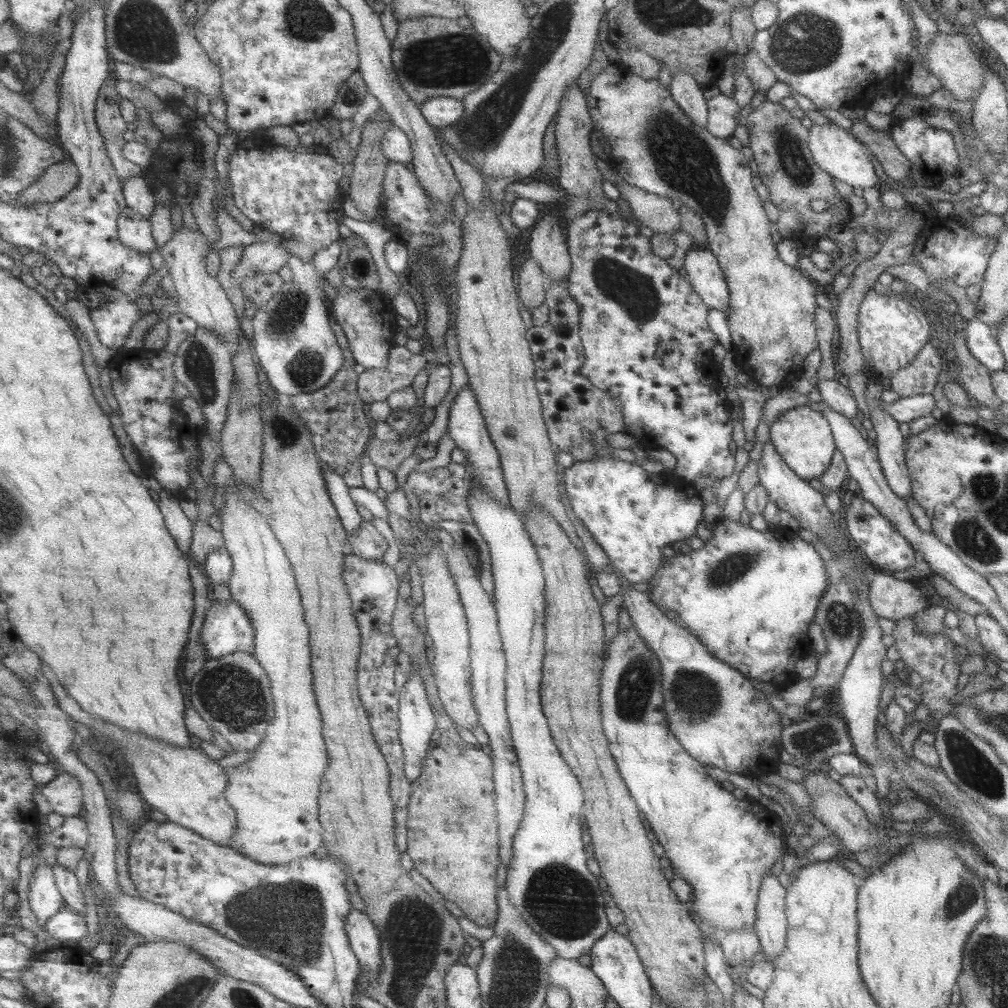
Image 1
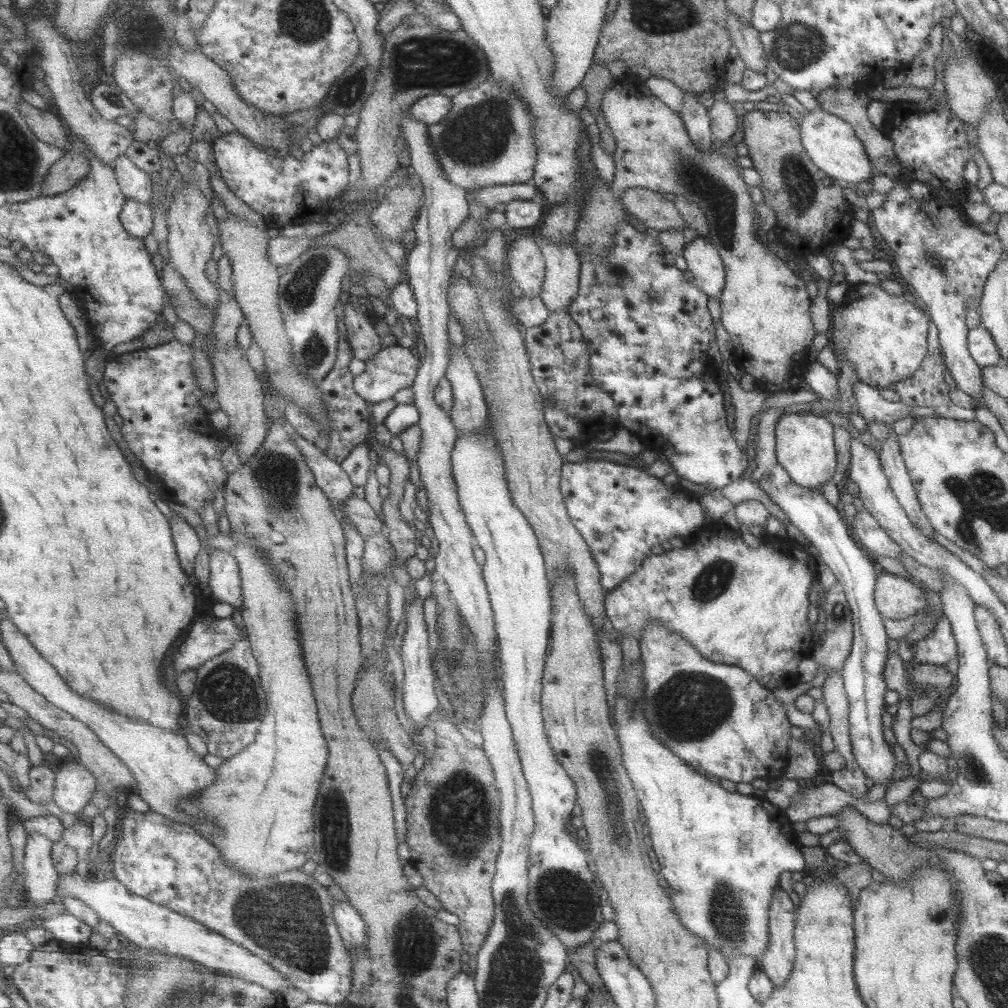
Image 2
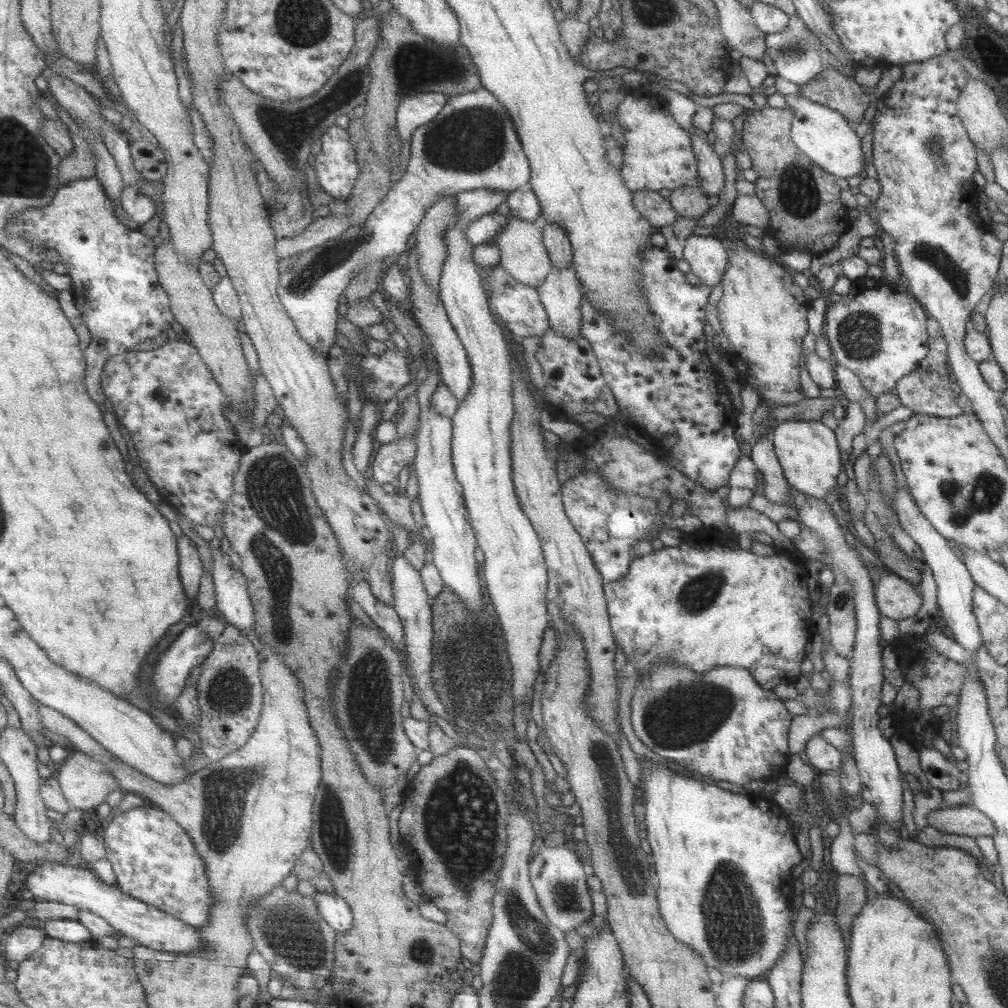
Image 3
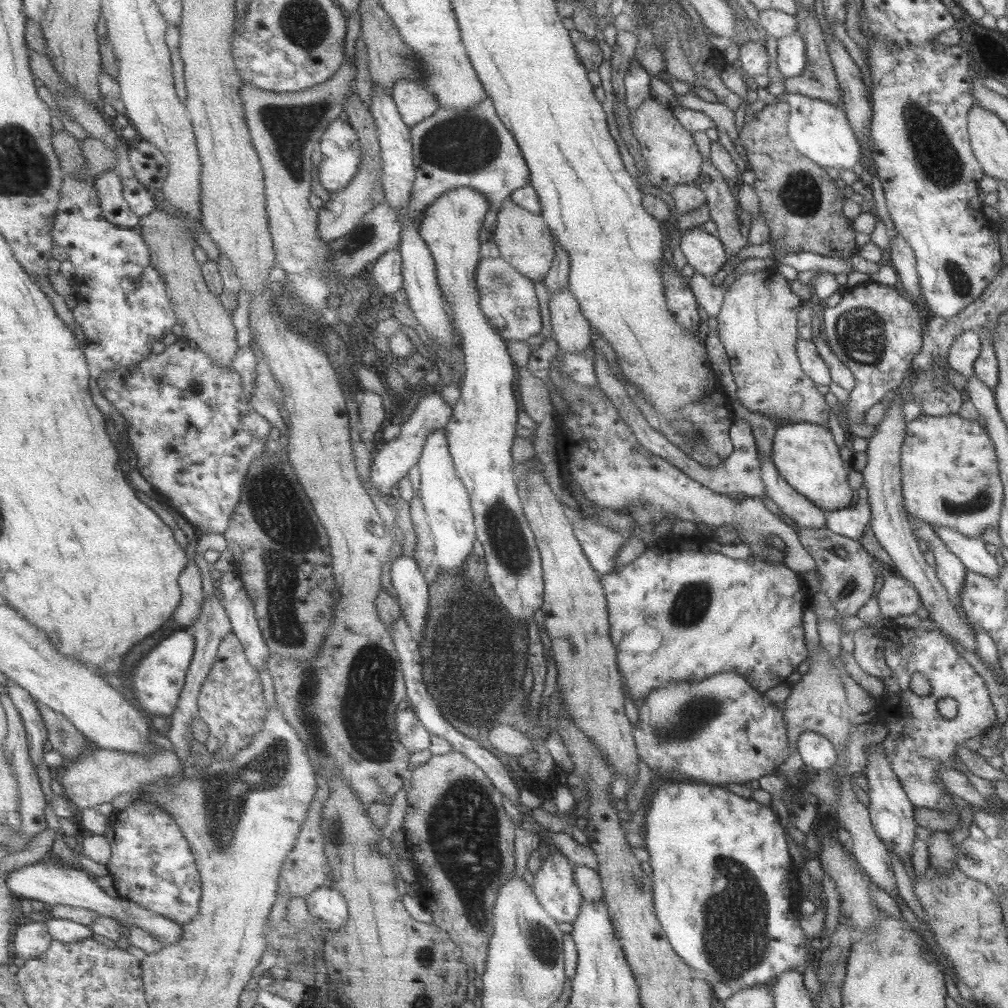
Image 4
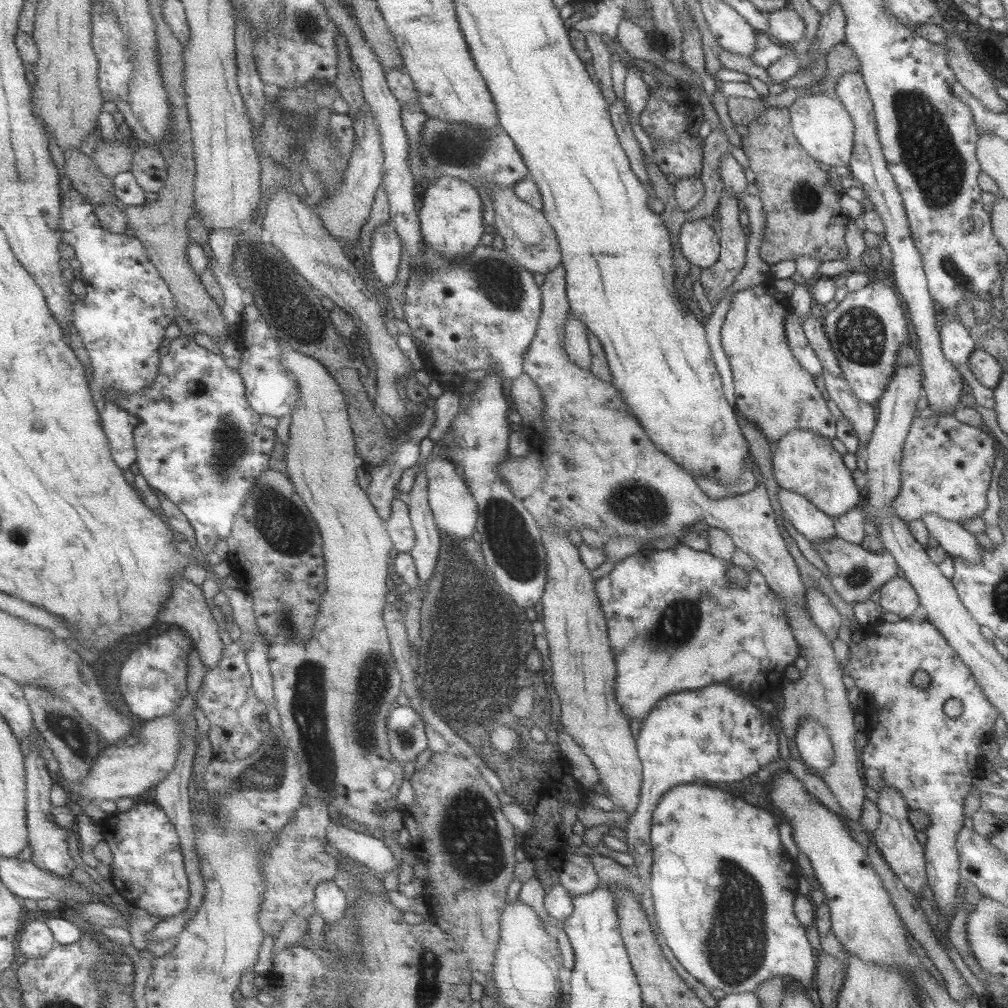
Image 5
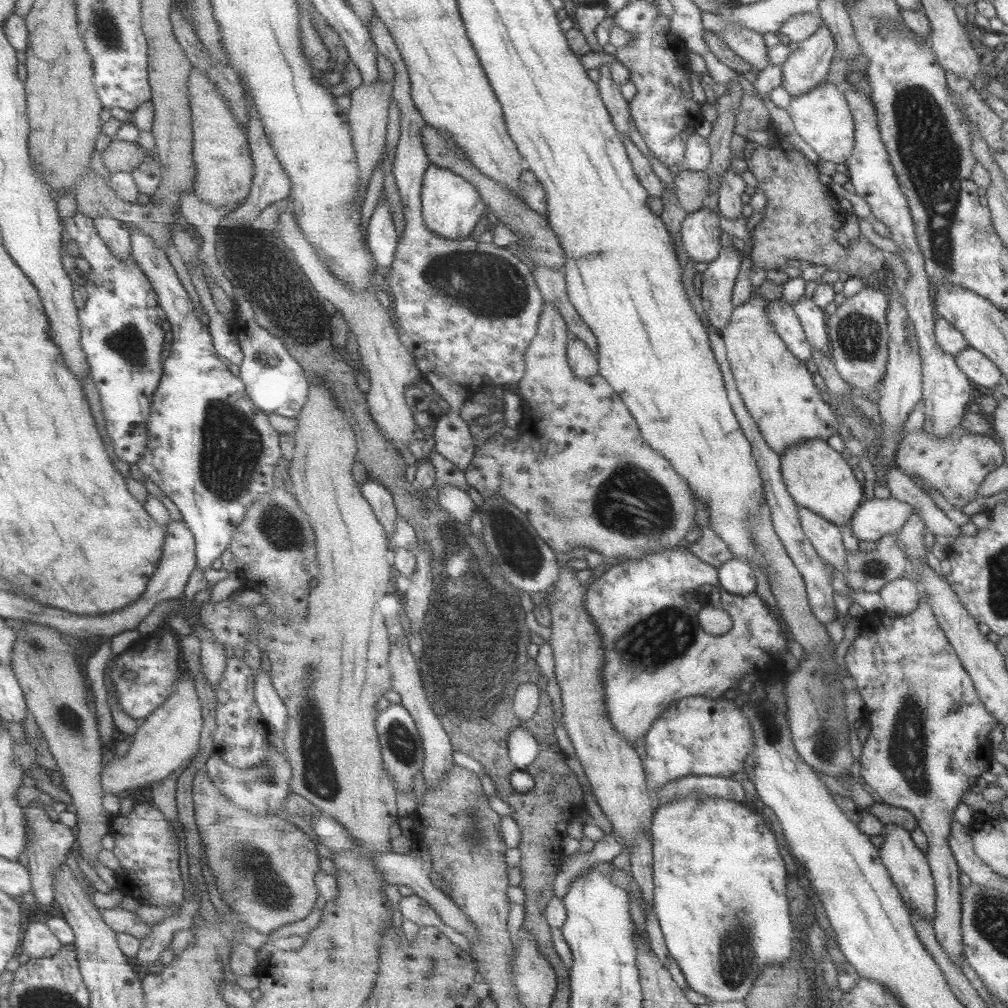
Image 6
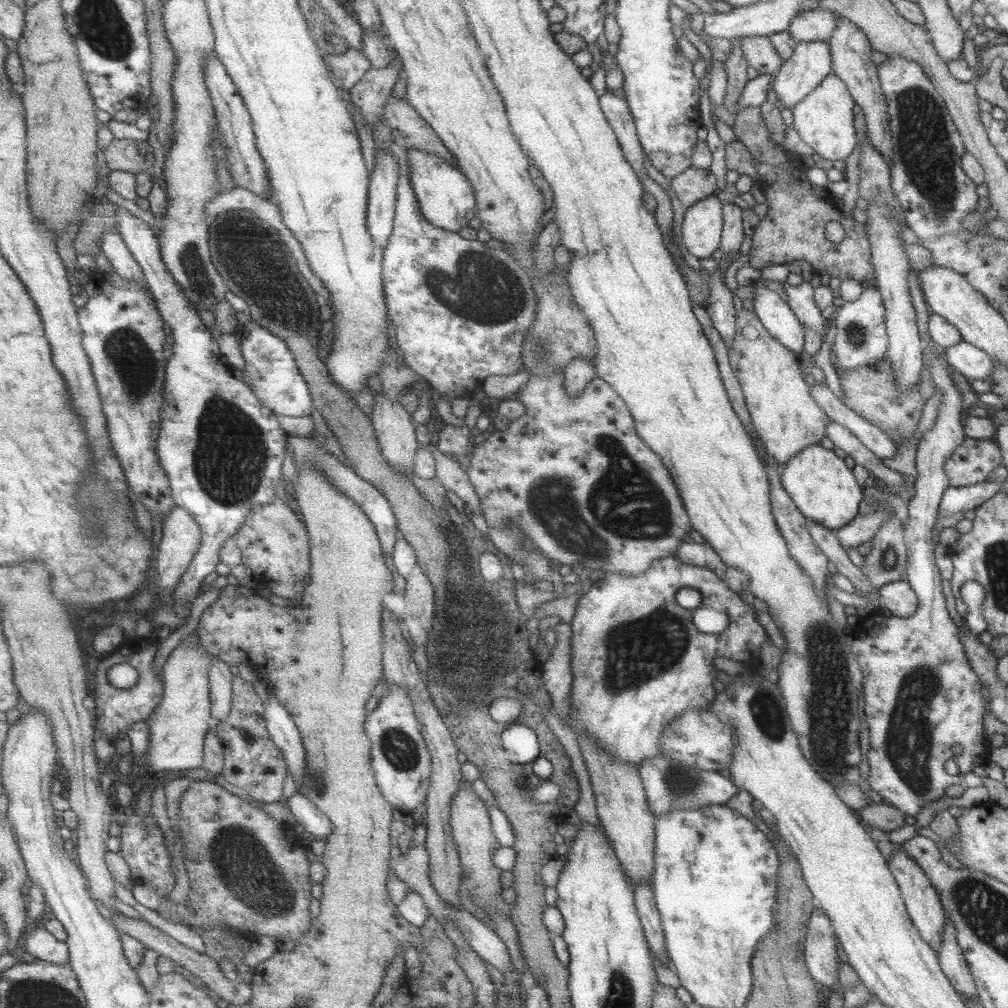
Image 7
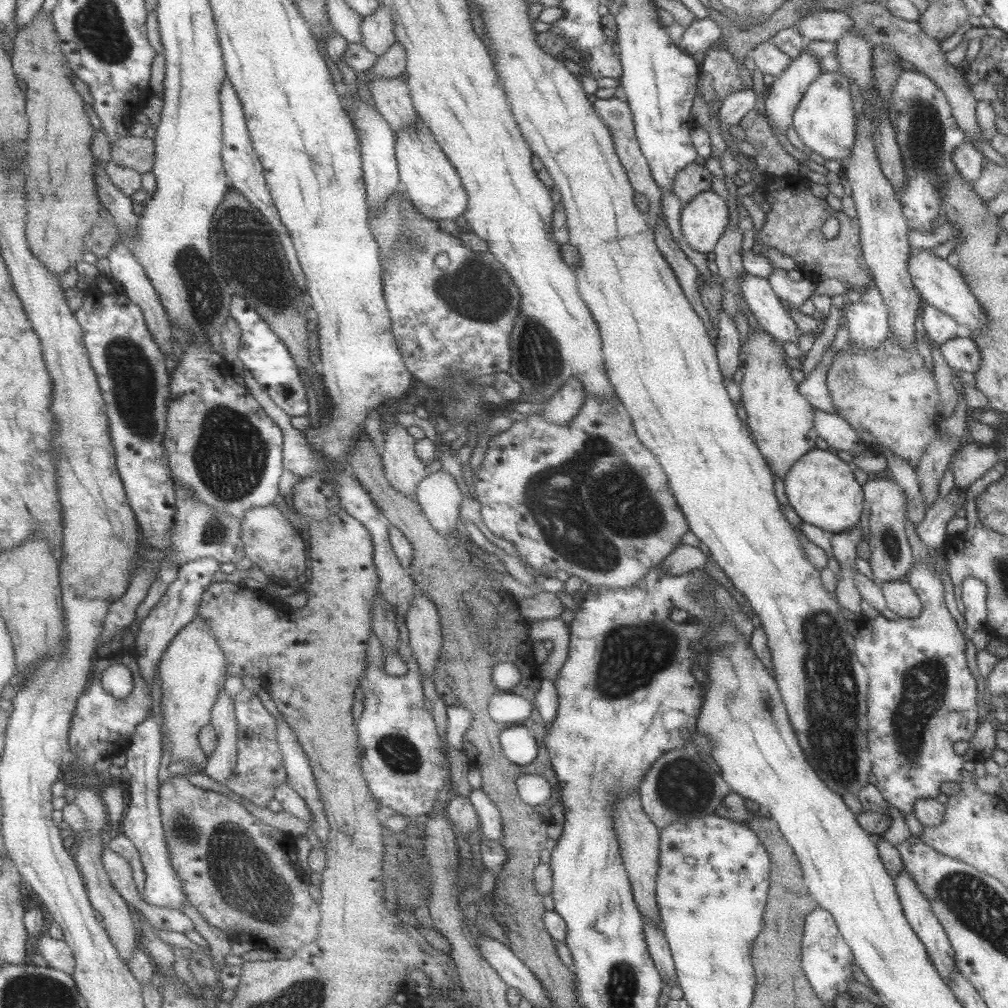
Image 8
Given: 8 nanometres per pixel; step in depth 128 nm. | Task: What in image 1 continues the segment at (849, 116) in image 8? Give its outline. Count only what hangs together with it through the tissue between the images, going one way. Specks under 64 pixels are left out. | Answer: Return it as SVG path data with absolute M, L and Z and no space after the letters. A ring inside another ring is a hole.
M832 123L821 126L812 124L806 141L813 162L832 179L844 182L852 188L881 188L882 184L873 171L869 151L848 130L838 128Z

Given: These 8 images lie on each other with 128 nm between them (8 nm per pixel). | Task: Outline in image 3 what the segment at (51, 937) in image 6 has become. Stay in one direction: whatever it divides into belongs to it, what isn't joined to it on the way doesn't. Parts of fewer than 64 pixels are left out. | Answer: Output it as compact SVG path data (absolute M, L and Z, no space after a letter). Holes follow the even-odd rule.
M14 926L13 933L5 937L3 943L4 956L8 961L17 961L19 964L34 958L44 949L46 929Z

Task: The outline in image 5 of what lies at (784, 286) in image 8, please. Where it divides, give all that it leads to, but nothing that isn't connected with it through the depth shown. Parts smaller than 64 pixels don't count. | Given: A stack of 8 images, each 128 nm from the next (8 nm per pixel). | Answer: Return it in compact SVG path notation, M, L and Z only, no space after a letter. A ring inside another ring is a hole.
M809 313L803 320L800 320L800 325L822 368L834 377L842 378L839 363L831 350L829 339L822 327L821 318L815 318L813 314Z

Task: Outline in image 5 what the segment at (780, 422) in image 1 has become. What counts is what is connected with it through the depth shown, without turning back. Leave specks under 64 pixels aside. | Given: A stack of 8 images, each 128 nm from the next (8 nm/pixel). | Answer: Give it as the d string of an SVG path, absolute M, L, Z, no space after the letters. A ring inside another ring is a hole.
M808 430L788 432L773 445L772 474L779 489L801 495L826 516L839 519L857 506L861 496L852 473L844 466L842 456L831 447L830 441Z

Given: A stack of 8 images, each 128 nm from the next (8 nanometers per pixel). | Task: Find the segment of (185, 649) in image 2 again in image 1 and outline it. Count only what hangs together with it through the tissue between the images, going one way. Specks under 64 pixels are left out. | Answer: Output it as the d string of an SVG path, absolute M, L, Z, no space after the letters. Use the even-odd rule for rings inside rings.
M233 597L225 602L214 600L200 637L209 659L237 651L254 654L256 650L256 629L248 612Z

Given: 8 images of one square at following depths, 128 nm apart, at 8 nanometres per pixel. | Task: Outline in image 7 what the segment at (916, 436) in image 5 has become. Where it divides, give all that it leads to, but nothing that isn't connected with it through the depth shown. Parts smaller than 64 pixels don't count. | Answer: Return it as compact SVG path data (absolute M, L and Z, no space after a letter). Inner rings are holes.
M965 437L943 465L947 484L953 488L978 484L1002 464L999 447L993 440ZM880 508L873 514L859 516L851 520L847 525L836 530L837 540L843 550L857 547L862 542L870 541L879 532L879 526L889 518Z

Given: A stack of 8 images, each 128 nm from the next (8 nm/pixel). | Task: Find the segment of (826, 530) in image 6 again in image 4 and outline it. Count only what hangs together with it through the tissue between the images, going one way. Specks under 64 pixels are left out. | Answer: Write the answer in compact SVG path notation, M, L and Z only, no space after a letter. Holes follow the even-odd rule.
M771 458L758 459L765 495L777 505L784 519L799 530L824 528L827 512L809 503L801 494L790 488L777 473Z

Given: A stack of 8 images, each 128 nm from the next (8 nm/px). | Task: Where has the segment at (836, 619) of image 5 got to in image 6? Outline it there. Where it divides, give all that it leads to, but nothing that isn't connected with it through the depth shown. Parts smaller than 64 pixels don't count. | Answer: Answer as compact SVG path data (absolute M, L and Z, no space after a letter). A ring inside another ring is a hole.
M704 324L704 327L714 359L717 361L719 370L722 374L727 400L731 405L731 410L739 423L739 428L741 428L743 436L747 438L749 444L751 445L751 455L753 456L753 460L755 460L755 464L759 470L759 475L761 475L762 490L765 494L765 502L767 502L767 506L769 507L770 522L773 531L781 541L783 548L785 548L787 556L792 560L795 568L800 572L801 578L804 582L806 598L808 599L808 604L814 614L814 617L820 623L825 625L837 616L833 602L834 592L832 591L829 572L823 566L823 562L819 558L819 555L815 552L812 542L807 539L807 536L805 536L805 534L803 534L803 530L801 530L801 524L799 524L799 518L797 518L798 508L789 497L785 484L783 484L783 480L781 478L779 455L777 455L774 451L771 451L771 449L766 445L766 442L760 435L757 423L751 418L748 410L744 407L740 394L736 389L736 382L732 377L730 364L728 363L728 358L726 357L724 342L720 335L721 332L714 329L711 325Z

